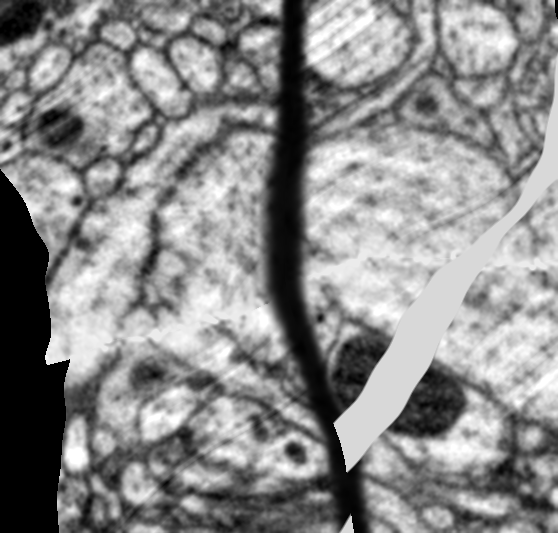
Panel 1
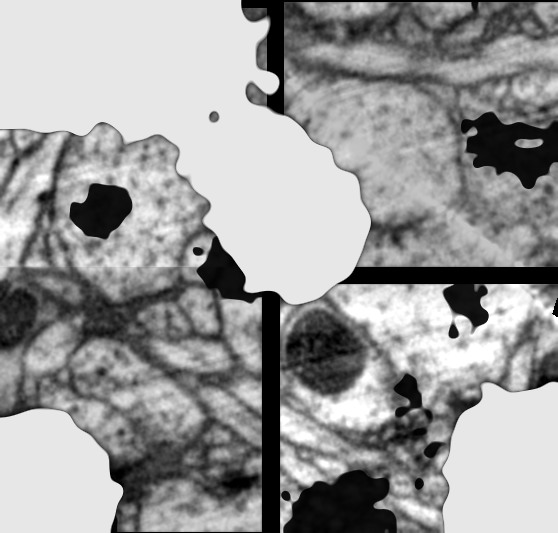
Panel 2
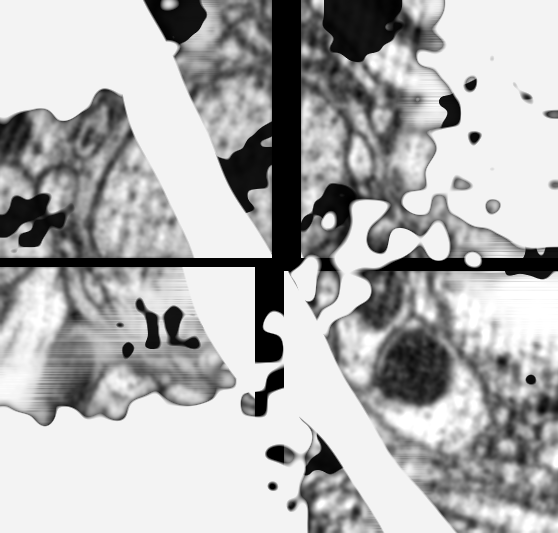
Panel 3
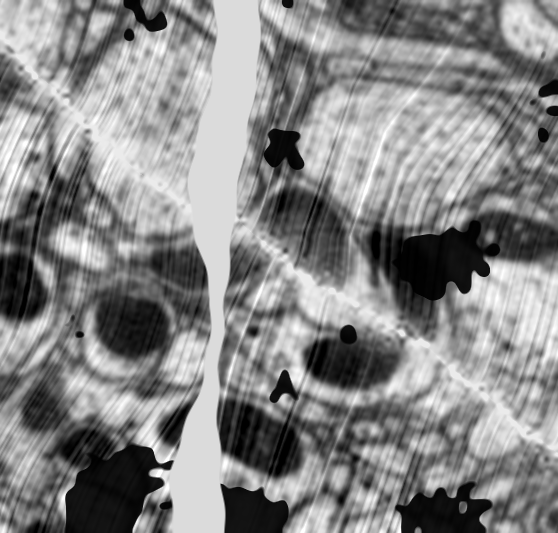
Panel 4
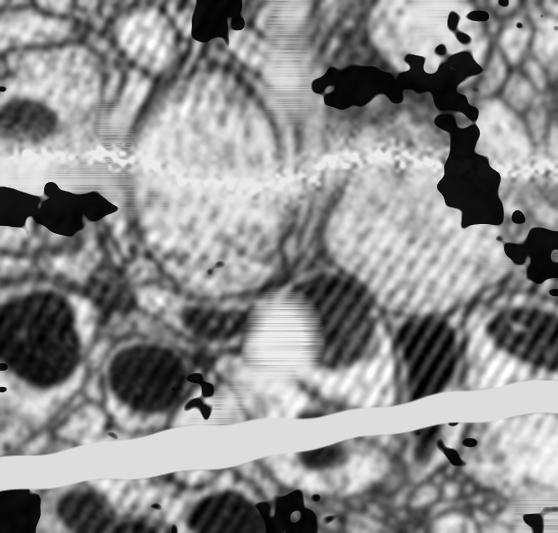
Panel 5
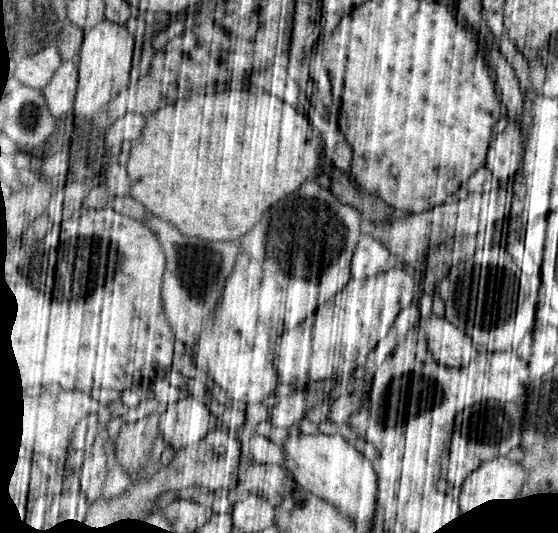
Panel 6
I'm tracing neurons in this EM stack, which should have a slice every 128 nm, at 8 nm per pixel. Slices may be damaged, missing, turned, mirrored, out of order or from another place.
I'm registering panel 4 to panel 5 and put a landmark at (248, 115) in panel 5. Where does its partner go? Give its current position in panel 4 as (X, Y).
(201, 37)

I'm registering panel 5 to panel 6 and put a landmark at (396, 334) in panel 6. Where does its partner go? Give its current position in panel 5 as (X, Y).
(238, 414)

